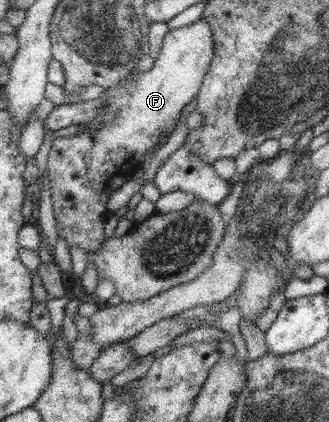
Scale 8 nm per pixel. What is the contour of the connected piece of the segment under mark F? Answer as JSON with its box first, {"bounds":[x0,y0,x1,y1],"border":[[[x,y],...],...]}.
{"bounds":[46,18,215,254],"border":[[[194,18],[193,23],[177,29],[171,29],[162,40],[161,50],[153,61],[151,69],[145,72],[129,72],[115,86],[103,91],[101,107],[93,120],[83,123],[83,131],[69,137],[56,137],[52,140],[47,155],[46,174],[49,179],[49,192],[58,237],[68,247],[78,247],[88,254],[100,249],[104,240],[103,224],[110,212],[104,208],[109,196],[130,178],[139,160],[145,152],[153,150],[161,136],[171,134],[177,126],[181,110],[196,97],[211,59],[215,55],[211,26],[203,20]]]}

